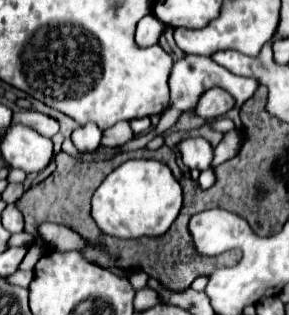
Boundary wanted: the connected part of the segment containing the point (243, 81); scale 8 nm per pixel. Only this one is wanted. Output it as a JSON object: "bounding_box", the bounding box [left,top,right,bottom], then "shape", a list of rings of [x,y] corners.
{"bounding_box":[170,55,258,111],"shape":[[[184,55],[182,59],[174,61],[172,73],[170,73],[170,97],[172,97],[174,109],[190,111],[190,107],[194,107],[194,103],[198,103],[198,95],[202,95],[202,91],[206,91],[210,87],[222,87],[236,99],[236,105],[240,107],[244,101],[250,99],[250,95],[256,91],[258,83],[248,77],[238,77],[238,75],[230,73],[228,69],[220,67],[214,59],[206,59],[200,55]]]}

